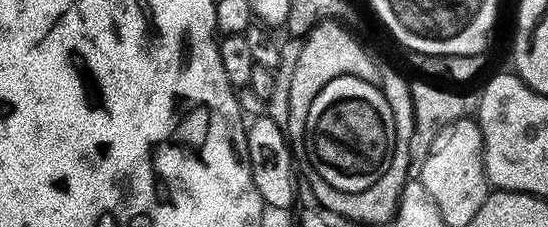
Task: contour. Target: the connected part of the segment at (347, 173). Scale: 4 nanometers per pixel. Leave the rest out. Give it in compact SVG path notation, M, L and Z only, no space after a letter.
M339 75L327 81L319 90L318 96L311 103L307 116L303 151L309 154L313 162L316 178L326 179L335 189L355 193L367 189L372 180L376 179L385 169L389 155L393 152L395 125L391 105L381 92L376 82L360 79L353 75Z

